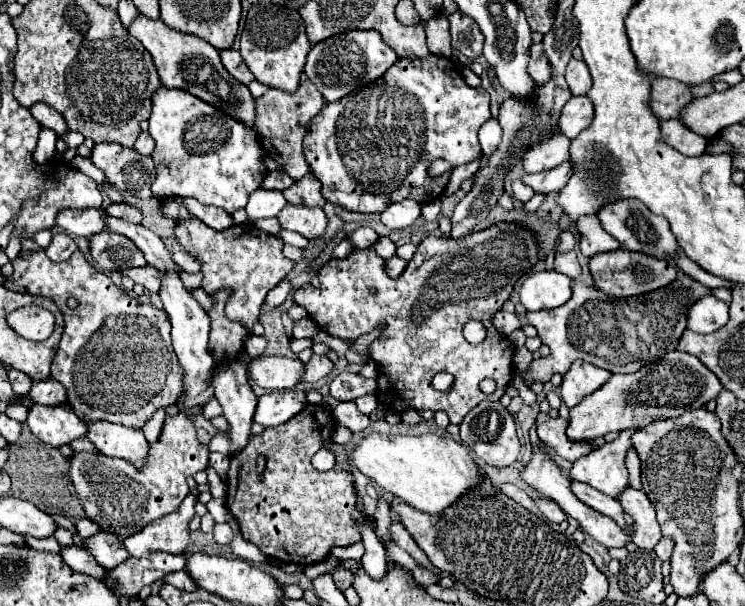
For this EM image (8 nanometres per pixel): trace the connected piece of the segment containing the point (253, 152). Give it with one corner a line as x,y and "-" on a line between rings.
158,89
152,95
148,123
148,133
156,141
152,153
156,163
152,195
158,199
194,197
204,205
234,213
248,205
250,193
260,189
268,175
264,149
258,143
256,131
192,93
184,93
182,89

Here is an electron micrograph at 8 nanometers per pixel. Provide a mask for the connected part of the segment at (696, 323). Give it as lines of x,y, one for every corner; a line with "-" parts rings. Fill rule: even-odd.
714,295
702,297
688,311
688,329
694,333
714,333
728,323
728,309
728,303
716,299

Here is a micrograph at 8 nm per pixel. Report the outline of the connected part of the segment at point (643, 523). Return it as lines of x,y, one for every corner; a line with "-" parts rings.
632,487
624,489
618,497
624,511
634,519
632,534
626,533
632,543
640,549
654,549
656,543
662,539
660,525
656,521
656,511
644,491
636,491

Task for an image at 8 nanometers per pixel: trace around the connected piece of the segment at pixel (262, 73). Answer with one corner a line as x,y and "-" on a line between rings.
258,3
250,7
246,27
240,35
240,53
260,83
282,91
296,91
310,47
298,11
274,3

